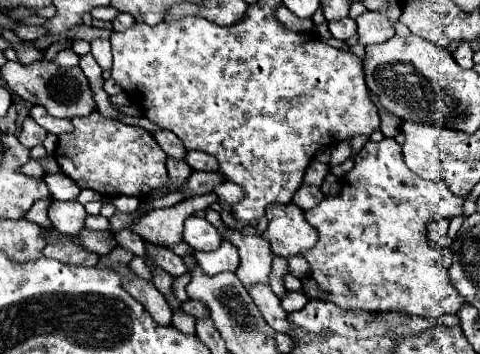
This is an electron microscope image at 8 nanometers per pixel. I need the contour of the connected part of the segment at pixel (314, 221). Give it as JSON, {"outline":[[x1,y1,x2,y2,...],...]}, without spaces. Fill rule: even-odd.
{"outline":[[382,139,380,143,368,141,354,157,354,169,348,173,348,183,344,183,340,195,326,197,306,213,306,221,318,231,318,243,306,251,304,257,312,267,312,277,320,285,324,299,340,305,342,309,380,313,398,311,430,317,434,321,438,321,442,313,456,313,464,299,448,279,448,267,452,265,451,250,430,247,426,237,426,227,432,221,432,215,450,217,450,203,454,203,454,215,464,213,464,199,456,197,444,181,426,181,406,167,402,147,394,139]]}

